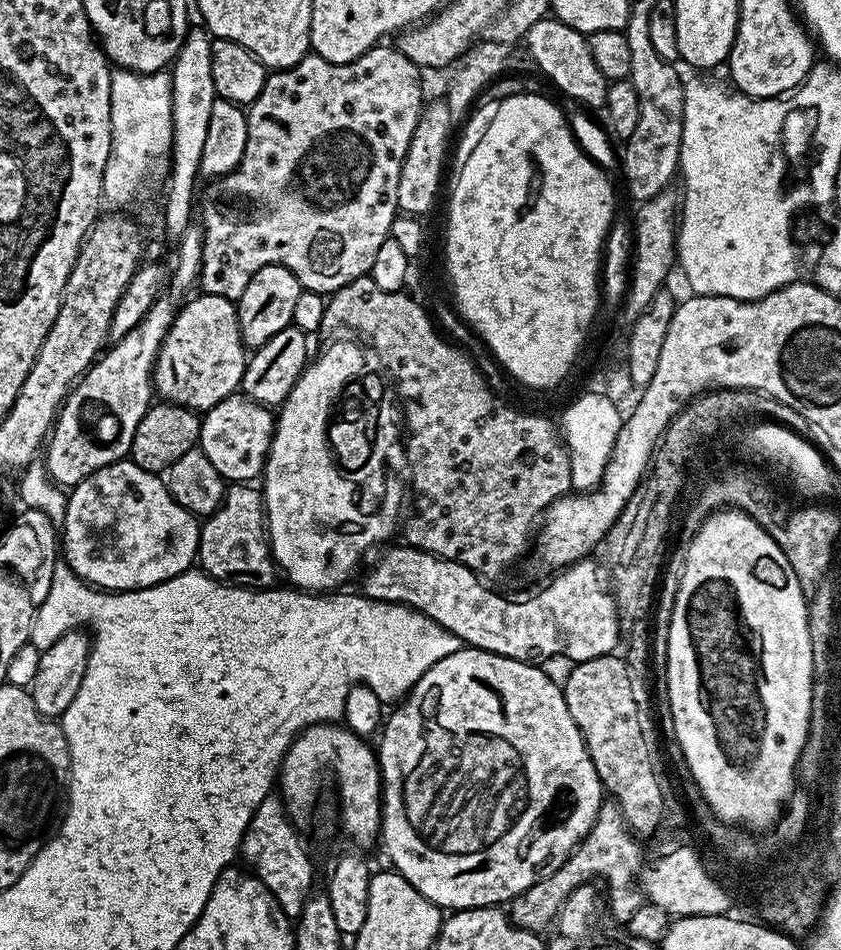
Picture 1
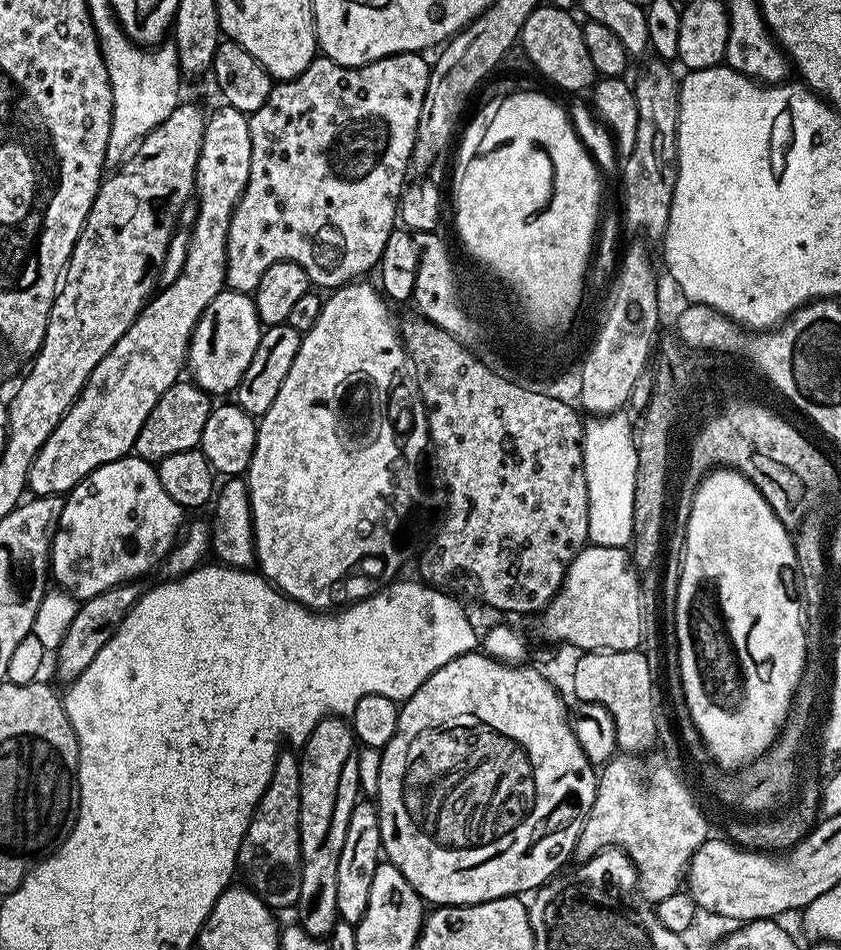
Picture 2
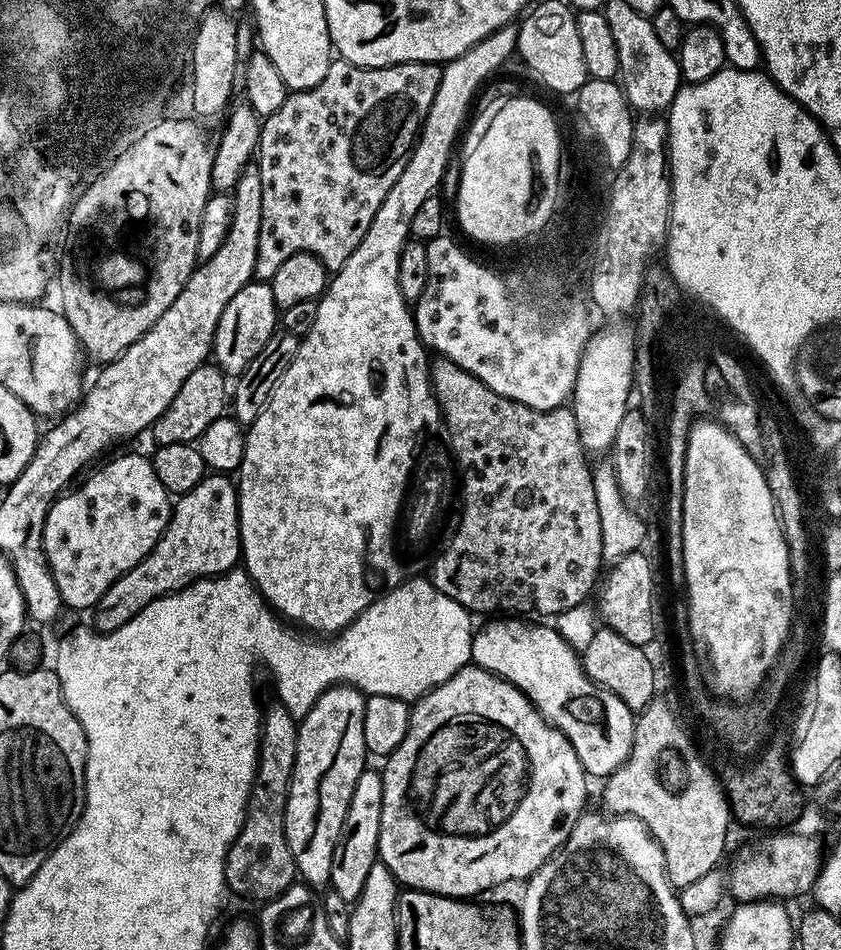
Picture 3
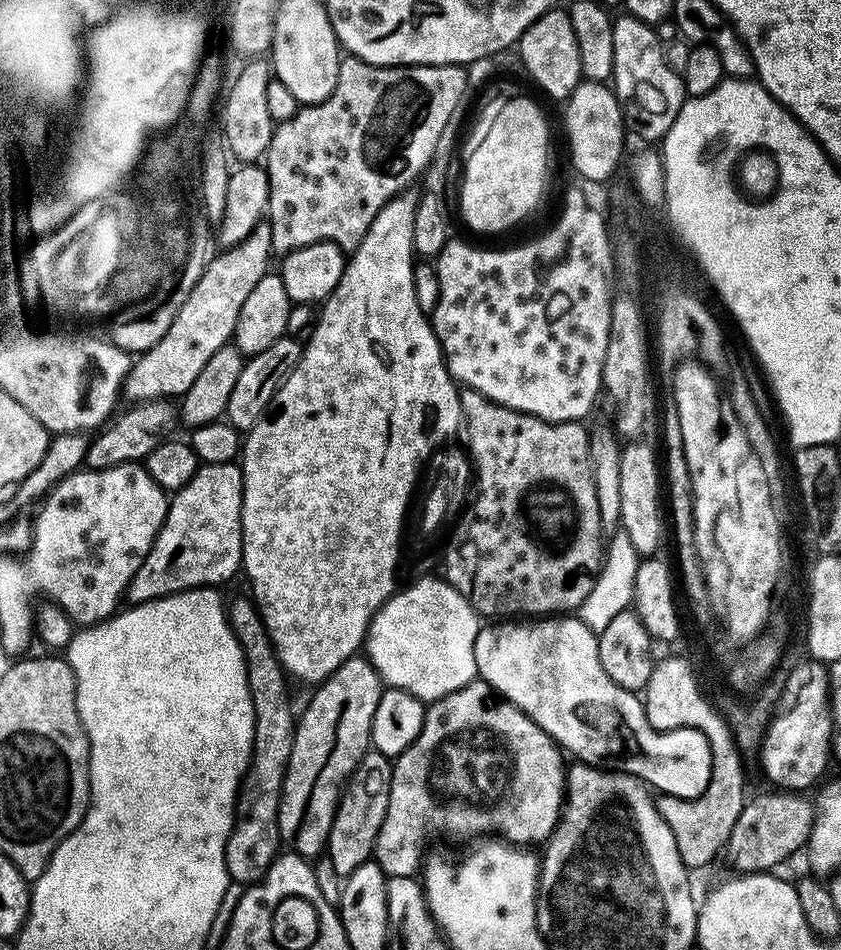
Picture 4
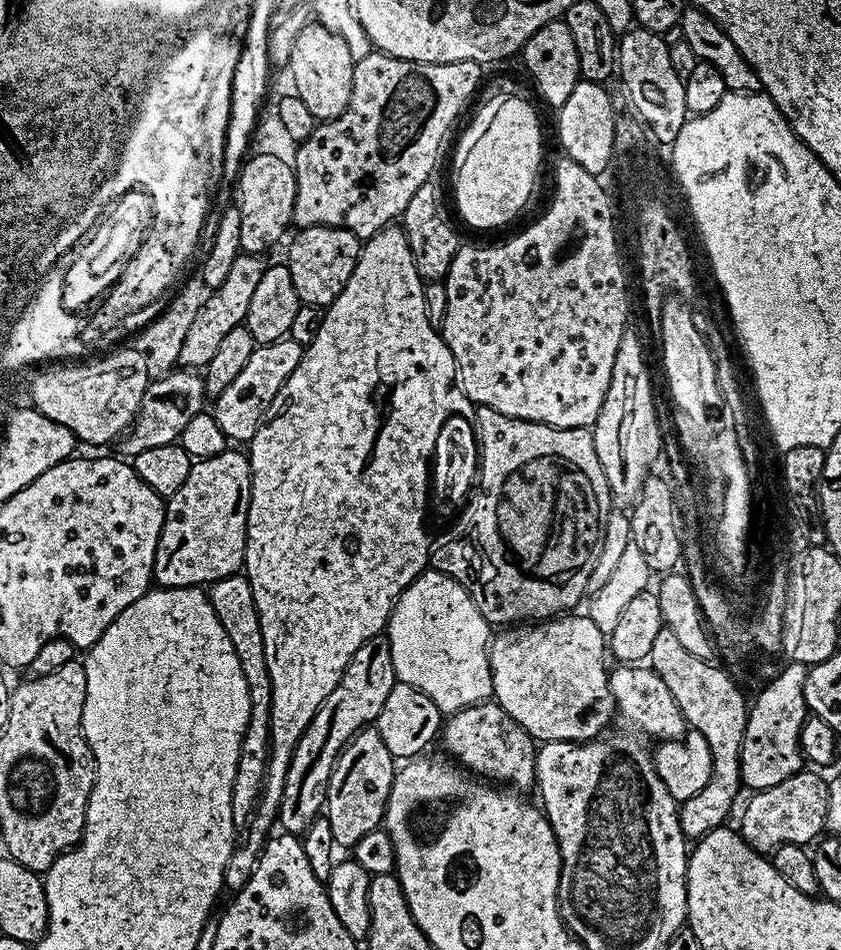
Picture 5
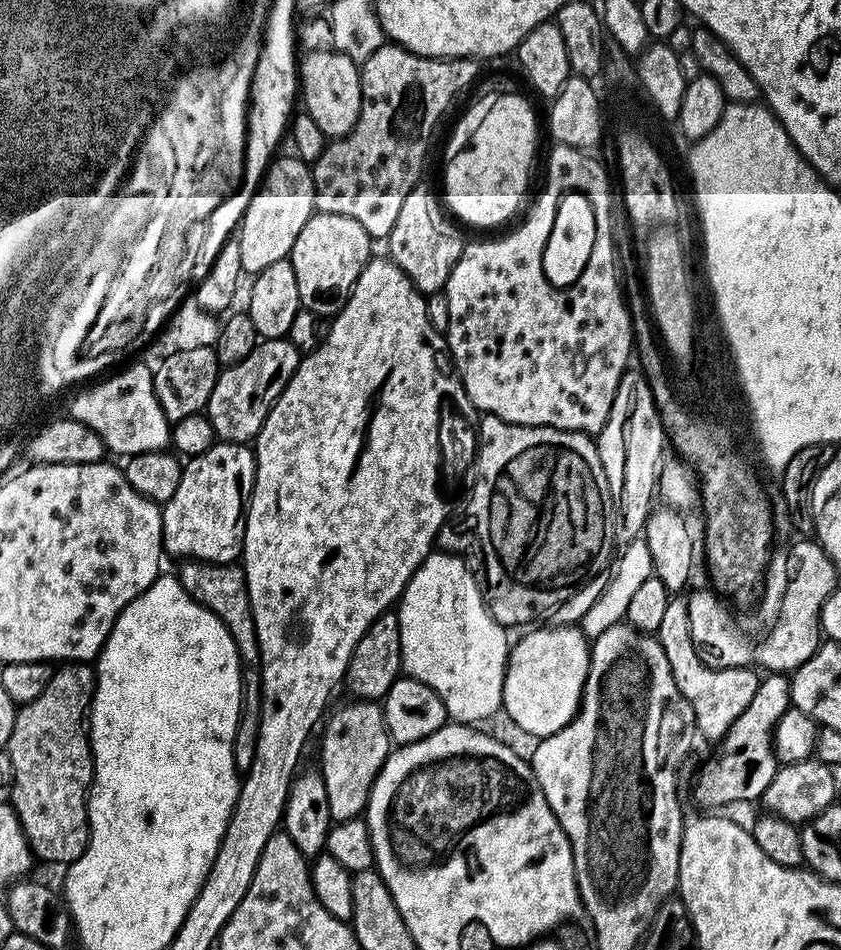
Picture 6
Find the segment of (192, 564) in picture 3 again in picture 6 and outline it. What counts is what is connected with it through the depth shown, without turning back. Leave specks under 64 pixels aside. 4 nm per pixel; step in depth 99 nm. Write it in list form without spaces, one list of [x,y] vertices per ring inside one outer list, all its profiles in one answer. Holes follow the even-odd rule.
[[[217,442],[213,444],[210,450],[206,450],[202,454],[191,457],[184,464],[182,470],[182,482],[178,482],[178,490],[174,494],[174,498],[170,498],[170,502],[162,505],[162,534],[164,535],[163,551],[168,552],[172,556],[180,556],[184,560],[205,560],[211,564],[231,564],[241,559],[244,551],[244,527],[246,526],[246,518],[248,517],[248,499],[252,497],[252,487],[256,481],[256,454],[248,444],[234,444],[231,442]]]

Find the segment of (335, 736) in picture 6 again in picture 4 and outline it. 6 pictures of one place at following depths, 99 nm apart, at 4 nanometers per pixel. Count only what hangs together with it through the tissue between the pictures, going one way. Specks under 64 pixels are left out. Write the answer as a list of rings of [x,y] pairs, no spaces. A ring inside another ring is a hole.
[[[370,750],[358,762],[358,766],[348,777],[344,791],[340,793],[340,805],[334,814],[334,826],[330,826],[330,838],[326,855],[334,862],[334,870],[342,878],[347,878],[362,866],[362,862],[373,859],[376,851],[378,830],[386,818],[386,806],[390,806],[390,782],[393,761],[386,754]]]

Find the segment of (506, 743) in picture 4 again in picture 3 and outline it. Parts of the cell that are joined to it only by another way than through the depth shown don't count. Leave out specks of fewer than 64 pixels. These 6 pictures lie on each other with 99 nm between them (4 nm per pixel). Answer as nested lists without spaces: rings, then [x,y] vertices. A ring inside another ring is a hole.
[[[465,666],[459,668],[446,682],[421,696],[411,705],[410,726],[406,738],[383,761],[382,767],[382,826],[380,827],[379,863],[385,864],[404,888],[420,888],[423,892],[437,892],[439,896],[453,898],[476,898],[487,888],[508,884],[511,880],[527,881],[566,842],[574,822],[586,811],[589,777],[574,746],[548,719],[520,692],[500,676],[484,668]]]

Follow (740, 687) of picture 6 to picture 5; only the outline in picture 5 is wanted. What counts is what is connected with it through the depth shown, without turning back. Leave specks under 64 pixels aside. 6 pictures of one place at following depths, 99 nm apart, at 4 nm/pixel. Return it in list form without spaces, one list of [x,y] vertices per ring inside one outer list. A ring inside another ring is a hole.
[[[667,626],[660,628],[658,638],[654,638],[650,664],[655,671],[660,673],[662,682],[666,682],[668,689],[675,694],[676,700],[680,704],[680,713],[683,714],[685,721],[696,720],[696,724],[700,724],[696,731],[705,736],[705,740],[709,743],[709,748],[712,751],[713,764],[709,781],[706,782],[706,786],[702,787],[700,793],[683,801],[678,808],[680,829],[684,832],[685,837],[699,838],[705,836],[710,830],[721,827],[727,821],[724,819],[731,814],[732,807],[736,804],[736,795],[742,792],[740,747],[746,730],[750,704],[747,699],[744,701],[743,690],[727,676],[729,673],[723,667],[720,667],[721,669],[715,668],[715,663],[690,654],[690,650],[686,650],[686,646],[682,646],[682,642],[678,642],[674,630],[670,630]]]

